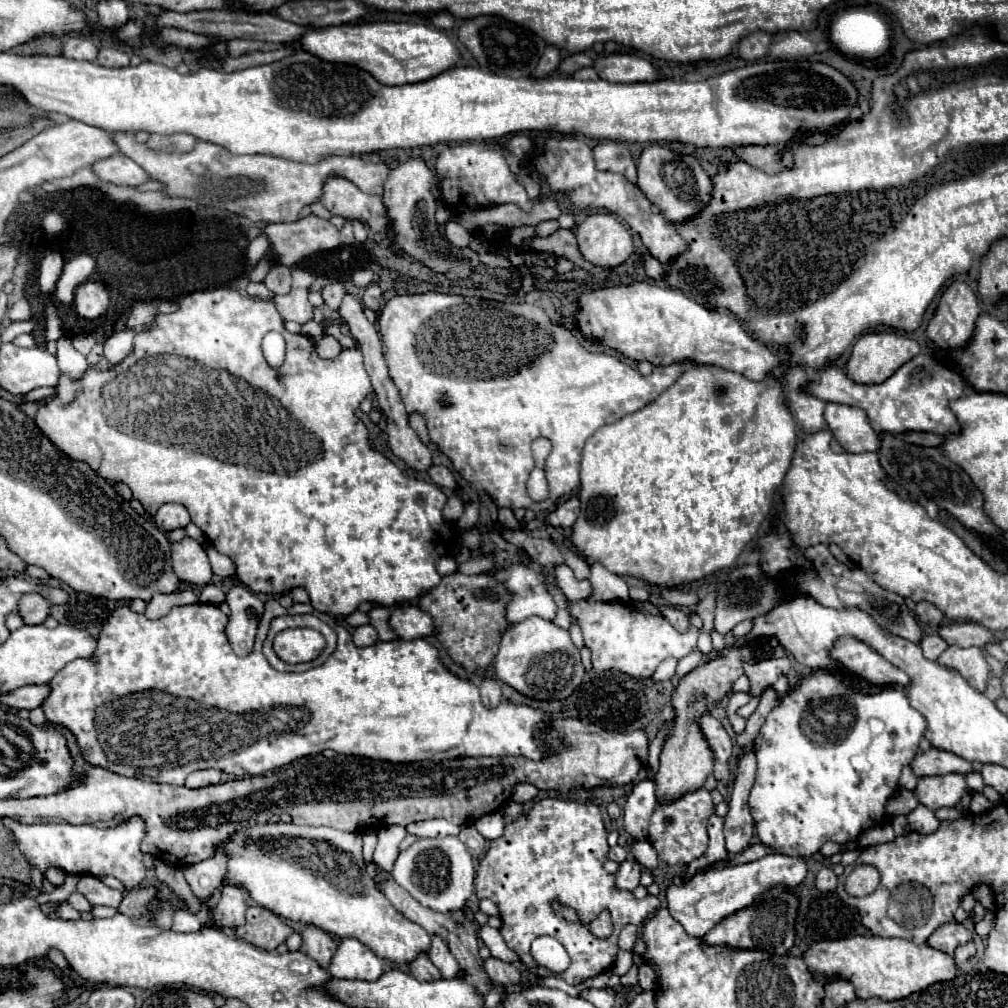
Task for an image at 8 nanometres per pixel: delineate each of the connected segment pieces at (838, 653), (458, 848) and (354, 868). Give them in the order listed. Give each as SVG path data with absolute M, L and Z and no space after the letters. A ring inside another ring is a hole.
M852 636L838 638L828 654L838 668L820 668L810 674L800 674L798 682L782 696L754 740L758 770L756 782L750 790L750 812L756 820L762 844L772 846L782 854L812 856L828 840L844 844L858 838L864 830L880 824L886 818L884 806L898 788L902 768L912 762L928 728L926 718L912 708L910 698L906 696L906 690L912 686L906 672L898 670L868 644ZM850 674L878 686L880 692L858 692L846 684Z
M456 836L446 838L422 838L408 850L400 852L392 868L392 878L422 906L438 912L462 908L474 892L474 864Z
M268 822L246 826L244 830L234 832L226 842L220 844L218 852L228 858L224 884L248 890L250 898L258 906L274 912L280 918L312 924L340 938L356 938L364 946L368 946L378 958L388 958L392 962L412 962L420 952L428 952L430 948L430 934L398 914L394 906L390 906L388 898L372 884L372 878L366 872L366 862L362 858L360 834L342 832L326 826L314 828L298 826L294 822Z

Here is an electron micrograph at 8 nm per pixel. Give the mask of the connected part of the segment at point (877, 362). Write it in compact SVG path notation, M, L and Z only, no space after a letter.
M896 332L862 334L852 348L852 356L846 364L846 374L858 384L878 384L890 378L902 364L910 362L910 358L914 358L918 352L920 352L918 342L910 340L908 336L900 336Z

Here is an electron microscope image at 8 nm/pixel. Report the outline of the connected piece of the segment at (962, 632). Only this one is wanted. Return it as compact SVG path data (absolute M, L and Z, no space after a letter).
M974 622L942 626L940 636L948 644L956 644L956 646L962 646L962 648L968 648L968 646L984 648L986 644L1000 644L1002 642L1002 638L996 638L988 628L974 624Z

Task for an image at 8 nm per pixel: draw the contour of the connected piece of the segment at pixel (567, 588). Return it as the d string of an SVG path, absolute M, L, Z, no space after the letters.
M556 566L554 576L556 576L556 582L558 582L560 590L566 594L566 598L570 602L584 598L586 592L582 592L582 582L574 576L574 572L568 566Z

